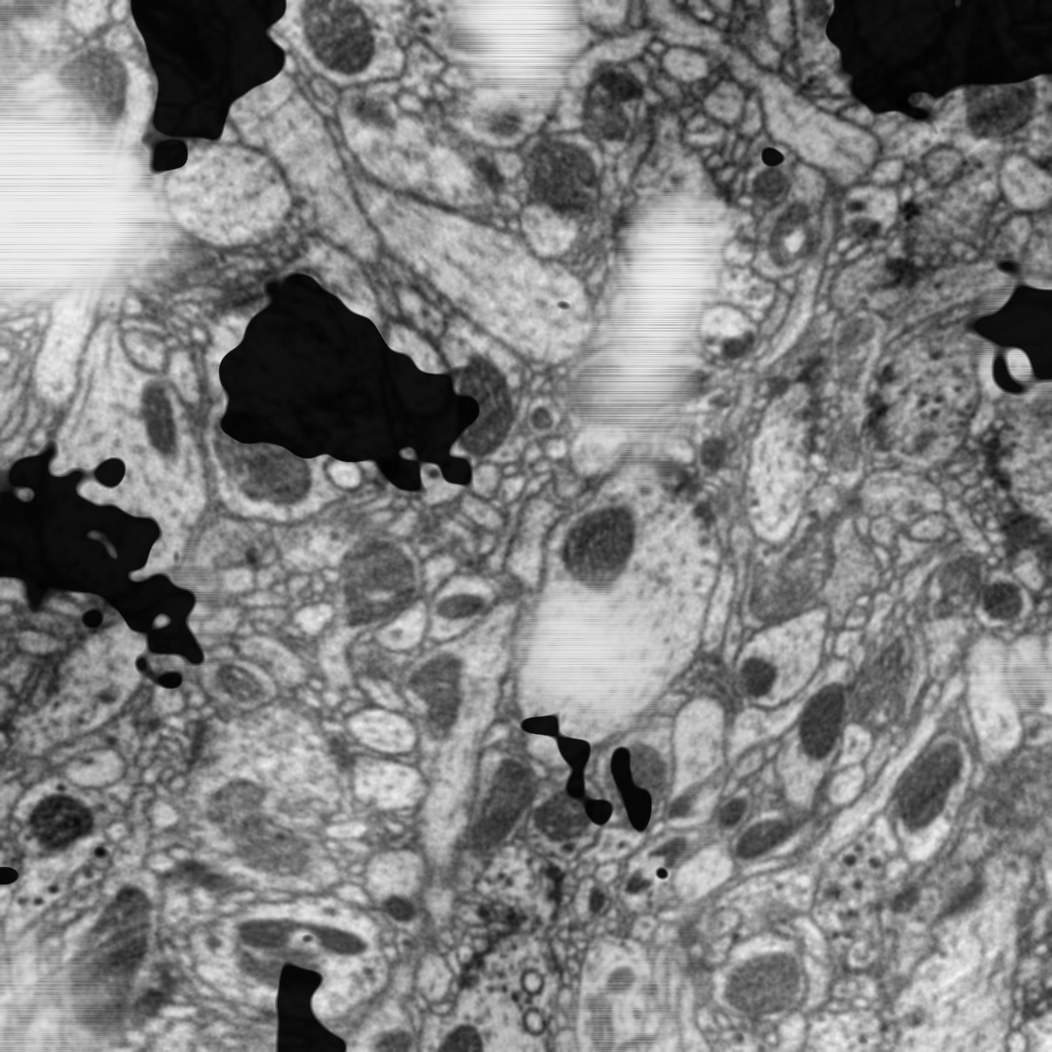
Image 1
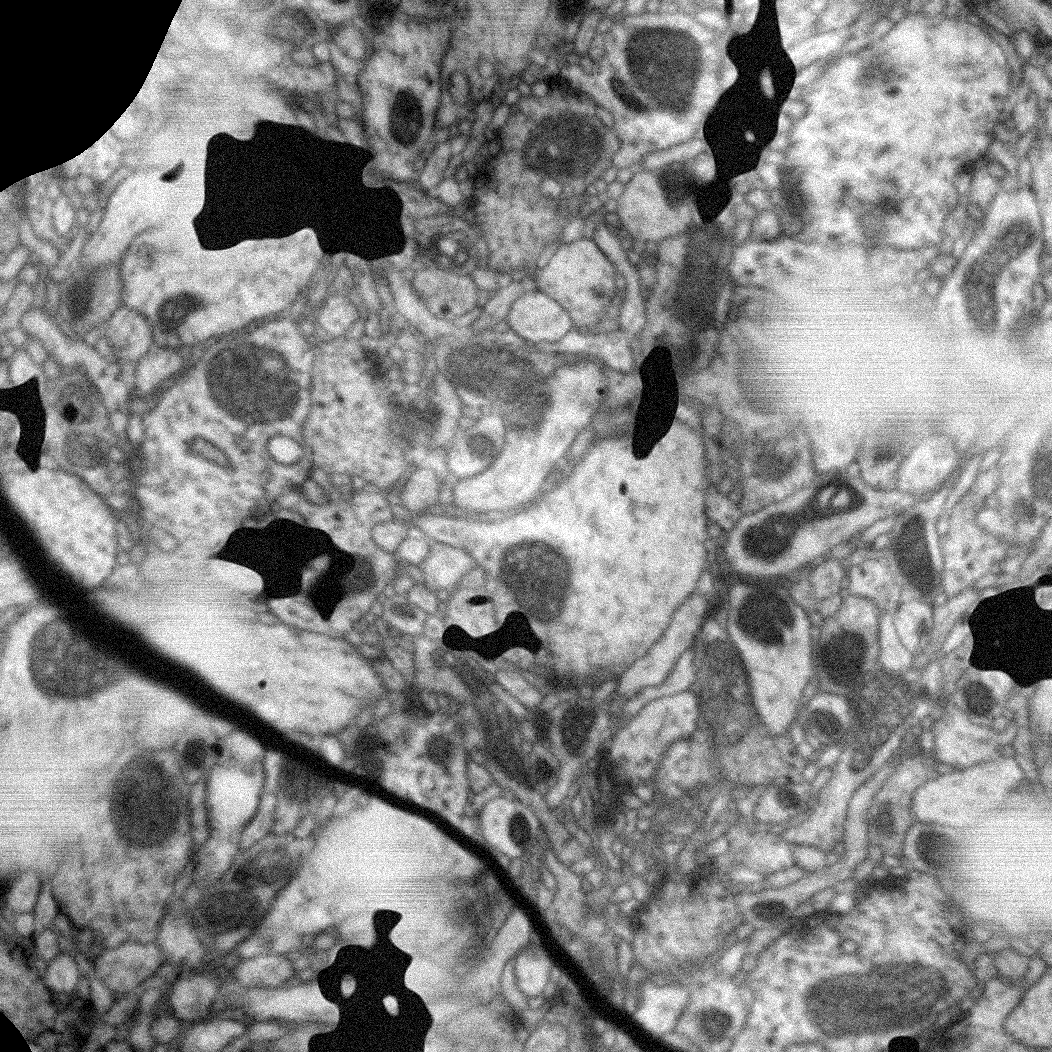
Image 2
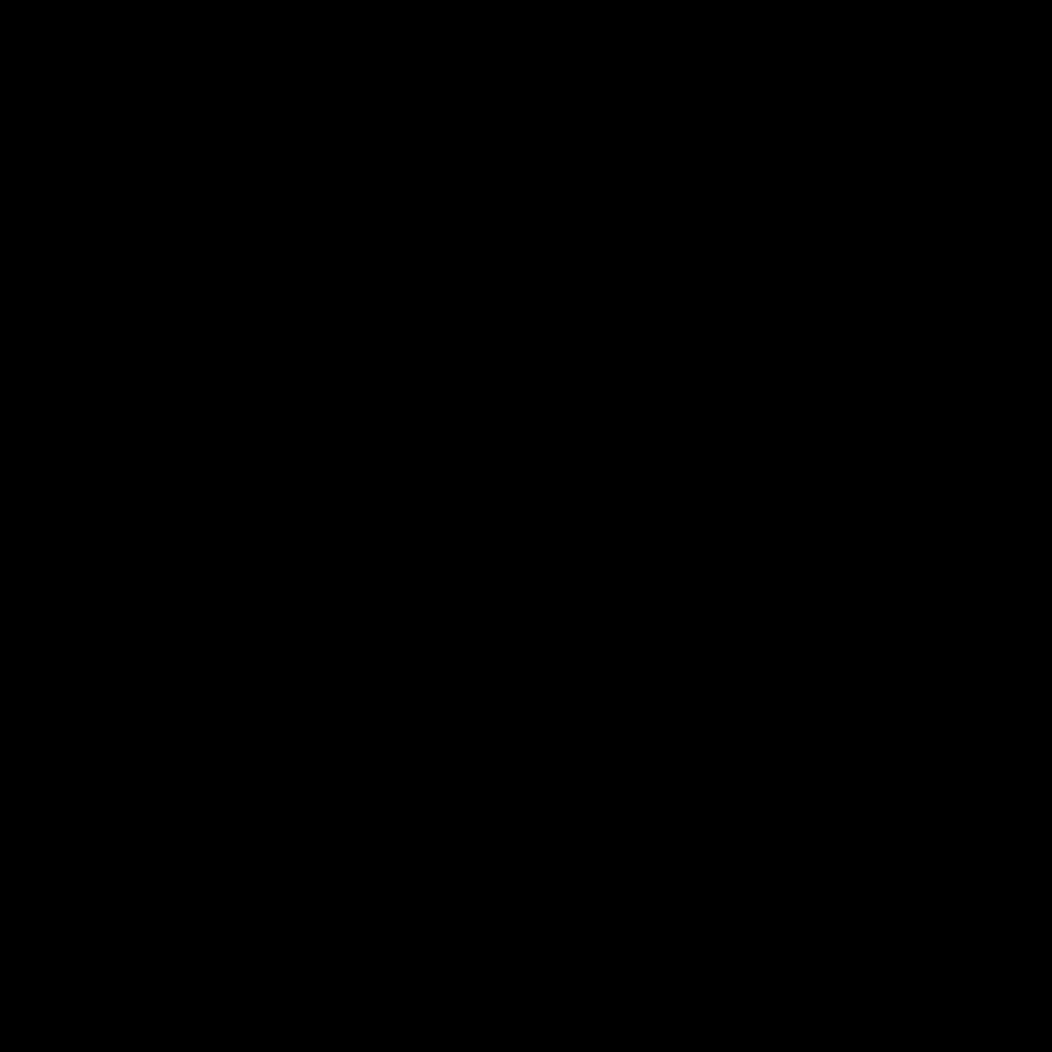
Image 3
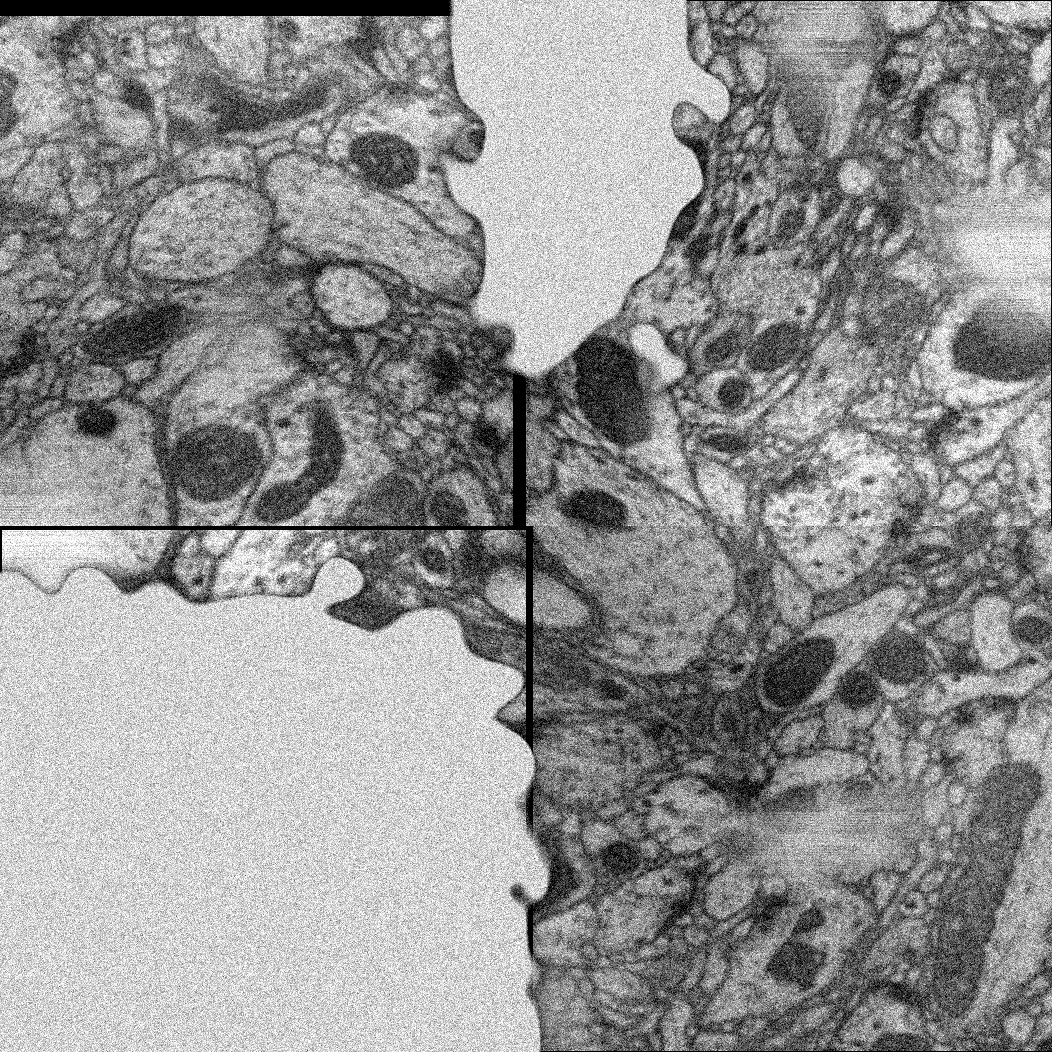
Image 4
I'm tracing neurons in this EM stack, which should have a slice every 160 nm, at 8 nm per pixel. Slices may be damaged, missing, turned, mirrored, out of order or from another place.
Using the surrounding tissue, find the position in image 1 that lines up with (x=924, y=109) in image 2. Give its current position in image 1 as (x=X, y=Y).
(x=503, y=1050)

